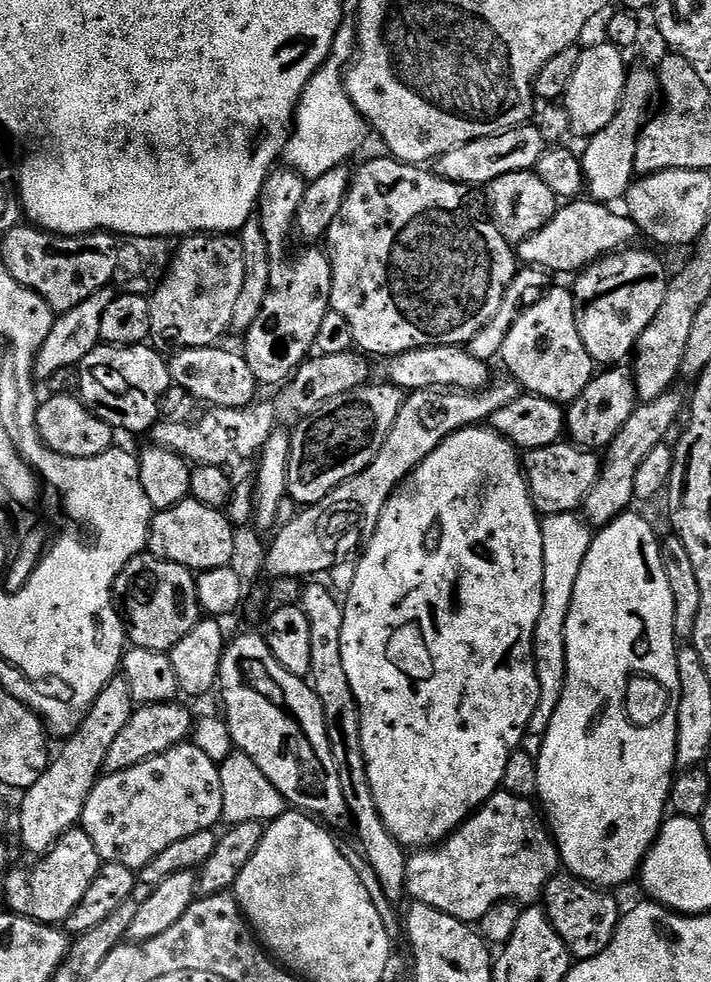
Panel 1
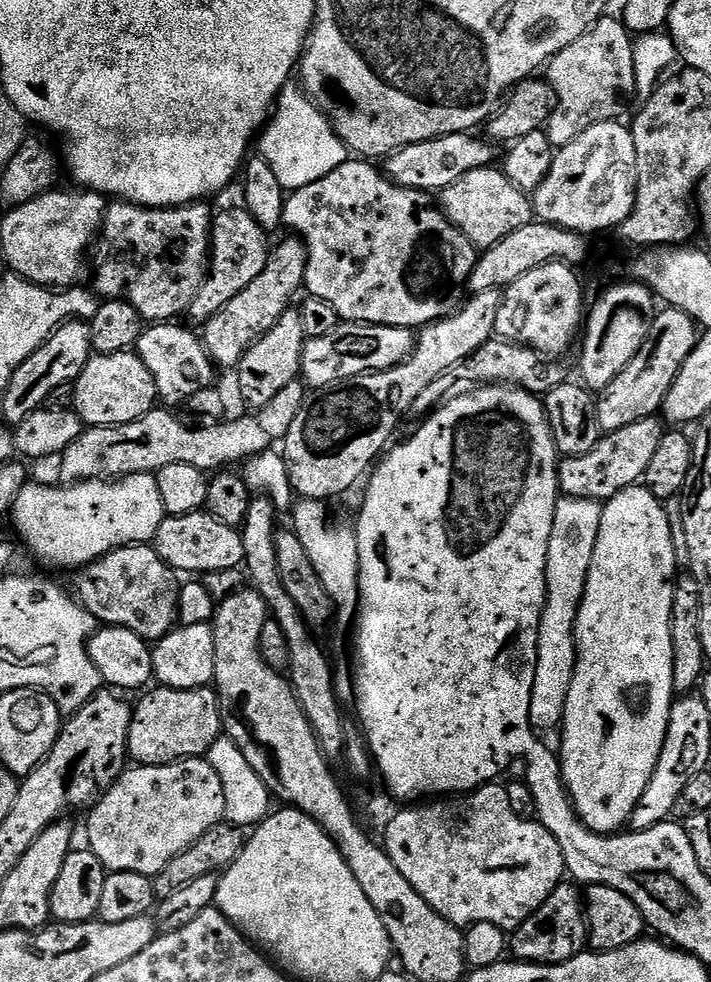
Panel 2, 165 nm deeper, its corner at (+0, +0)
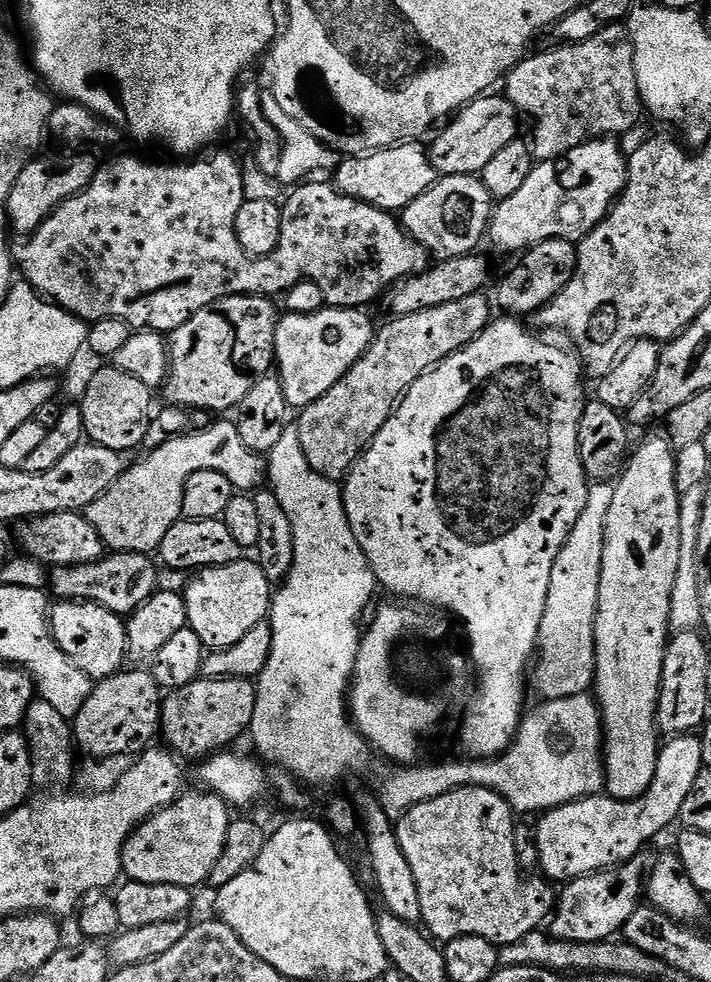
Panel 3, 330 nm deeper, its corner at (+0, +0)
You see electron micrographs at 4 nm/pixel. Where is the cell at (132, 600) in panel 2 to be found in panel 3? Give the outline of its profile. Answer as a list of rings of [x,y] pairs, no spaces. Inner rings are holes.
[[[112,552],[89,564],[53,567],[50,572],[50,592],[60,600],[87,600],[121,618],[127,618],[158,590],[158,568],[154,560],[152,565],[152,560],[151,555],[142,552]]]

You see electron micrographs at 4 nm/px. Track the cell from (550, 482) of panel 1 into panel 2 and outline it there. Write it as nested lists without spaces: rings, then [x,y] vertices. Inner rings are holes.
[[[659,415],[647,416],[622,430],[605,432],[590,454],[566,456],[558,464],[558,482],[564,496],[606,502],[627,488],[635,488],[645,479],[650,462],[666,433],[666,424]]]

